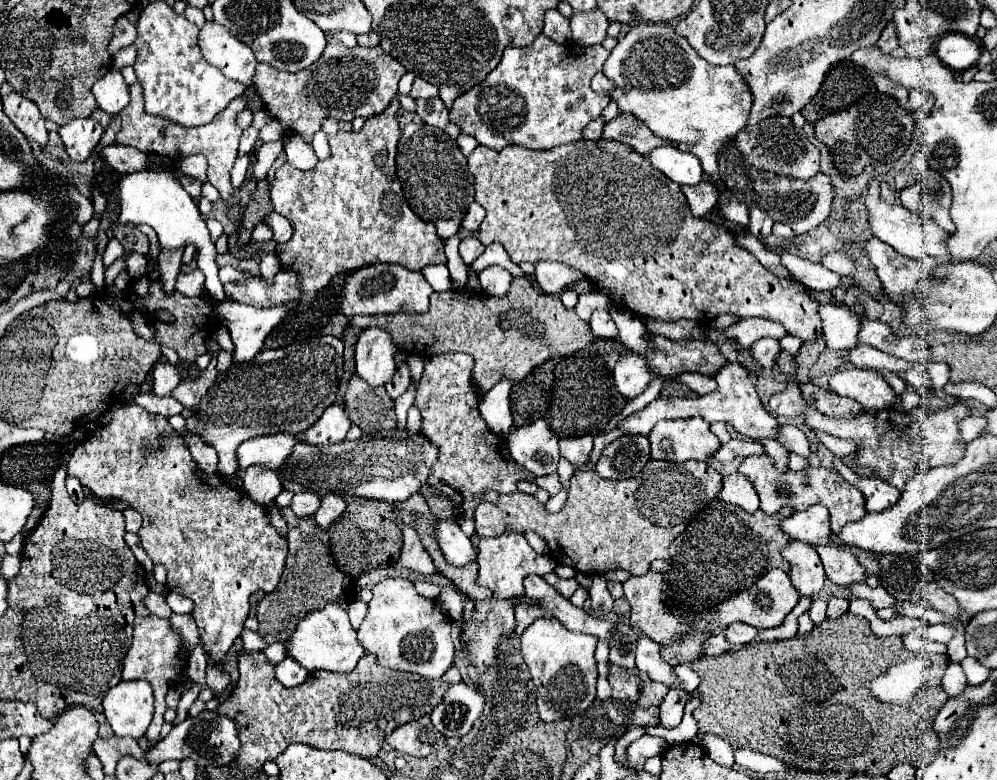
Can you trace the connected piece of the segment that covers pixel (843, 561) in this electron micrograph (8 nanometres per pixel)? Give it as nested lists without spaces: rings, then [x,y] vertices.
[[[819,545],[815,549],[817,549],[821,563],[825,567],[825,575],[835,585],[863,583],[867,579],[865,567],[857,561],[855,553],[841,549],[841,547],[831,547],[831,545]]]

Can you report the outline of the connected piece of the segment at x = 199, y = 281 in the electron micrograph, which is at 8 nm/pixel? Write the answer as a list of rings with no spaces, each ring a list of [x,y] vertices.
[[[199,269],[188,274],[179,271],[177,283],[175,283],[175,291],[179,291],[185,297],[199,297],[199,289],[203,284],[204,275]]]

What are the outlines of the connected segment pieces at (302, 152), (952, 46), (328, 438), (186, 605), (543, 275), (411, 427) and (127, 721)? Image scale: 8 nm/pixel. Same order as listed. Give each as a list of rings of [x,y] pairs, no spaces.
[[[295,135],[285,141],[285,155],[287,155],[287,161],[301,171],[311,171],[317,163],[317,155],[313,147],[301,143],[301,139],[295,139]]]
[[[945,35],[937,41],[935,55],[953,71],[965,71],[977,63],[981,55],[981,45],[965,35]]]
[[[331,405],[323,411],[319,421],[305,431],[305,437],[307,437],[307,443],[313,443],[313,445],[341,443],[349,427],[351,427],[351,421],[345,415],[345,411],[339,405]]]
[[[169,593],[167,595],[167,603],[173,609],[173,613],[185,613],[185,615],[191,613],[191,605],[193,605],[187,597],[183,597],[179,593]]]
[[[539,261],[535,265],[535,279],[539,283],[539,287],[549,293],[549,295],[557,295],[563,289],[571,287],[575,281],[585,279],[585,275],[565,263],[547,263],[547,261]]]
[[[414,405],[409,409],[406,427],[410,435],[418,432],[421,426],[421,414]]]
[[[121,681],[103,699],[105,717],[119,737],[143,737],[153,719],[153,689],[147,681]]]

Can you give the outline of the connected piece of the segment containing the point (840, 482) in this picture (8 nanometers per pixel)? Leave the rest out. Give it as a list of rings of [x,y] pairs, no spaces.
[[[763,455],[763,457],[745,457],[743,463],[737,467],[737,471],[753,483],[761,499],[759,509],[767,515],[777,513],[785,505],[795,507],[799,511],[811,505],[825,505],[831,513],[831,533],[835,533],[835,531],[841,531],[843,525],[847,525],[849,521],[861,519],[867,513],[863,507],[863,495],[859,495],[859,489],[849,485],[839,473],[825,467],[809,467],[807,471],[799,471],[799,473],[795,471],[779,473],[773,467],[773,459]]]

